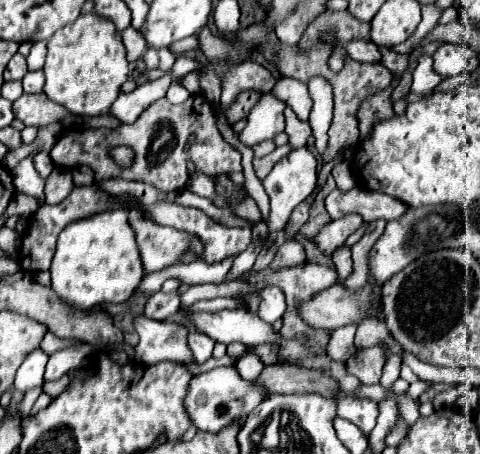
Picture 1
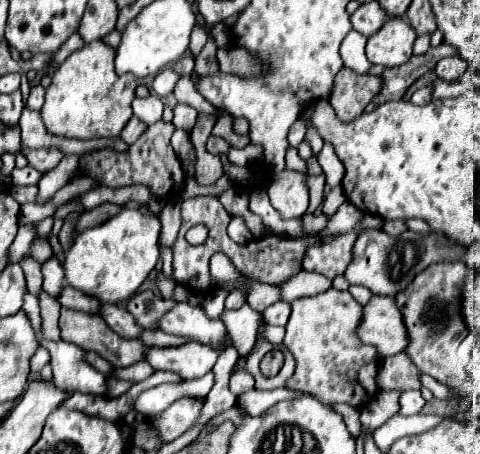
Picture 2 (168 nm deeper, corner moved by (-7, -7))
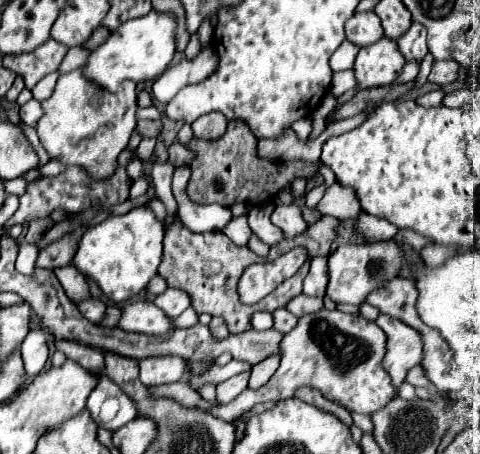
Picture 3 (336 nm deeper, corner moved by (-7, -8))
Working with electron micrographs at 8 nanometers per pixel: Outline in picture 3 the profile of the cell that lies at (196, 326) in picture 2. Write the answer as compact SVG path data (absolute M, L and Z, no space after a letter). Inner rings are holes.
M129 302L123 306L123 318L119 328L127 332L141 332L141 334L167 334L175 330L173 318L169 318L161 308L151 302Z

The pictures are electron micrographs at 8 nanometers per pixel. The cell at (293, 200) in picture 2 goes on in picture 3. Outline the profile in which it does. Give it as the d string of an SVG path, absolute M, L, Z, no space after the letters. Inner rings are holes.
M297 202L277 206L273 210L273 214L271 214L271 222L275 226L279 226L285 232L287 238L295 238L297 234L301 234L307 228L307 224L303 220L303 214L301 214L301 208L299 208Z

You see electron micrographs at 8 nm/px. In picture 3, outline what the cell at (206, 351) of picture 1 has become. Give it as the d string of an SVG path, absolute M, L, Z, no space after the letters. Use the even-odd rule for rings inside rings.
M179 356L143 358L139 360L139 368L141 368L141 382L145 386L179 382L183 376L189 374L189 364Z

